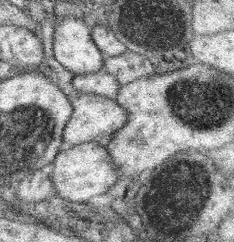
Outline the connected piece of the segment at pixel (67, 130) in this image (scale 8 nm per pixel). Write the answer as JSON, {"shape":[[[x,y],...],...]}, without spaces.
{"shape":[[[74,88],[70,91],[73,107],[71,118],[63,129],[63,146],[71,147],[92,140],[99,141],[123,127],[127,109],[115,98],[88,93]]]}

